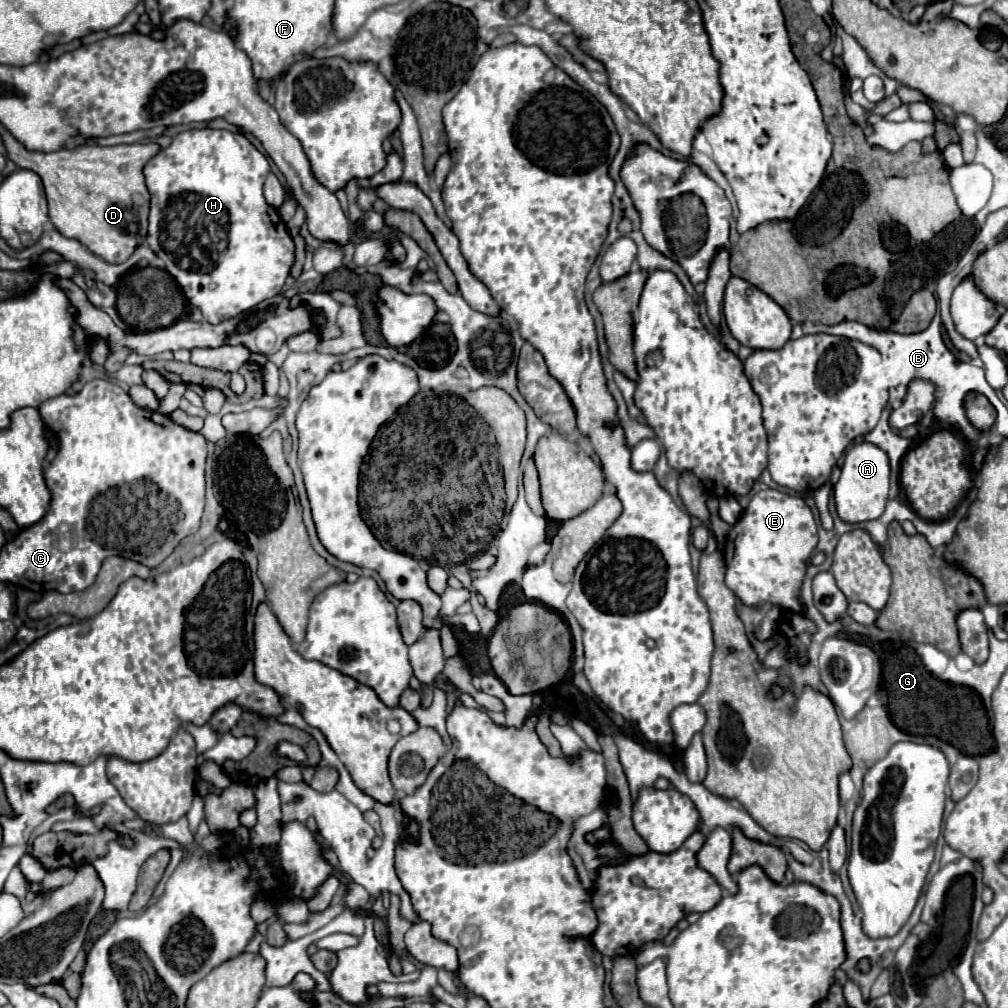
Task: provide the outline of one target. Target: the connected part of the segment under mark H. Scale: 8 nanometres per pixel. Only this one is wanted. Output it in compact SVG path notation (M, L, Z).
M188 129L182 131L174 137L172 145L168 149L162 149L148 165L144 167L144 177L148 191L152 195L152 205L150 205L150 225L148 225L148 239L146 243L150 249L166 263L166 271L178 281L184 297L188 299L190 305L198 307L204 315L204 319L212 325L226 321L228 317L238 317L240 313L256 307L258 303L278 295L284 287L286 277L290 275L290 269L294 265L294 241L286 229L286 223L280 219L277 209L270 207L262 195L262 185L266 181L266 175L270 173L270 161L266 155L262 155L242 133L232 133L232 131L218 131L218 129Z

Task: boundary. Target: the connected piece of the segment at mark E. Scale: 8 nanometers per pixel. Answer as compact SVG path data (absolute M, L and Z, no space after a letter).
M776 489L758 491L728 533L724 545L726 585L748 607L772 603L784 611L798 613L802 609L798 599L802 579L816 543L816 521L804 498Z

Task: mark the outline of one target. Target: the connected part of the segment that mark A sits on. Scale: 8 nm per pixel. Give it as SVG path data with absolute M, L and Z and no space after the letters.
M860 441L852 445L846 453L842 475L834 485L836 509L840 519L848 523L860 523L860 521L870 521L880 517L888 501L888 481L890 481L890 463L886 451L882 451L880 447L868 441Z

